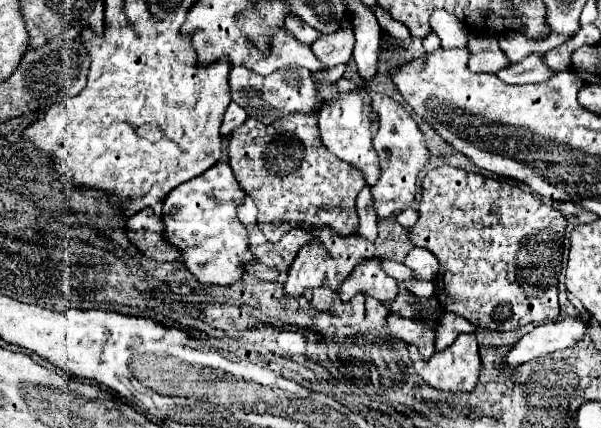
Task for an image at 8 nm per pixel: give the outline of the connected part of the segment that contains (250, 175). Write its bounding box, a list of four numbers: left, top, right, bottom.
[230,114,364,242]

